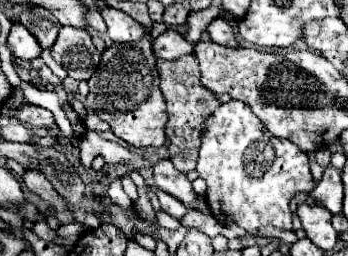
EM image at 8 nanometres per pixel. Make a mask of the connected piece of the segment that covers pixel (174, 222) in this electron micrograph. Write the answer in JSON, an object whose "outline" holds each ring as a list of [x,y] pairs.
{"outline":[[[162,210],[156,212],[157,223],[161,227],[177,229],[181,226],[180,220],[173,218]]]}

